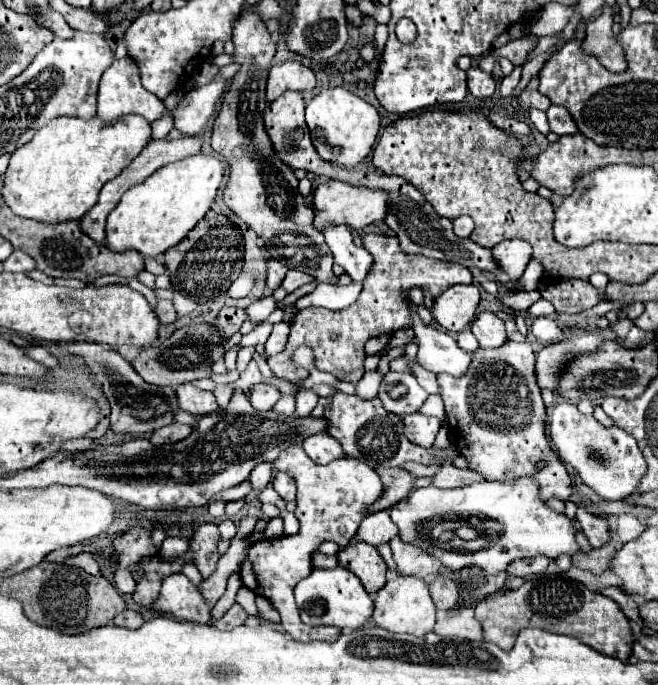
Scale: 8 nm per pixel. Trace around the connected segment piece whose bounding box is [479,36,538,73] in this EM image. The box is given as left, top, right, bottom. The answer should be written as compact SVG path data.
M528 36L528 38L520 38L520 40L512 40L506 46L500 46L491 50L488 55L484 56L479 63L479 68L485 72L491 73L491 67L499 58L508 58L514 66L522 66L528 60L528 54L538 46L538 38L536 36Z

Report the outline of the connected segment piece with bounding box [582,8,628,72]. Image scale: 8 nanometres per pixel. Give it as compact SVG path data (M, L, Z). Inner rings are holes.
M604 8L604 14L596 22L588 24L588 32L586 32L586 40L582 42L582 50L586 54L596 56L606 70L624 72L628 64L624 58L624 50L620 42L616 40L612 24L614 24L614 16L610 8Z

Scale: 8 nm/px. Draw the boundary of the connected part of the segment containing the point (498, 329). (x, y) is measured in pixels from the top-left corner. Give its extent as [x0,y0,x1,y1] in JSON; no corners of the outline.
[472,312,508,348]

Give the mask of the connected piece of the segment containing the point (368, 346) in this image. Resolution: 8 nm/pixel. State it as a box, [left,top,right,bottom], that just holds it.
[365,332,393,355]

